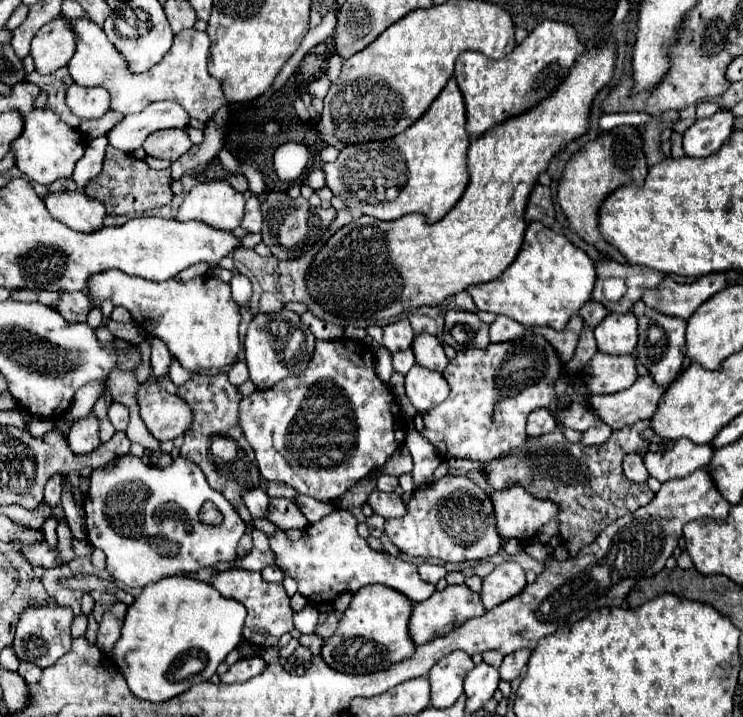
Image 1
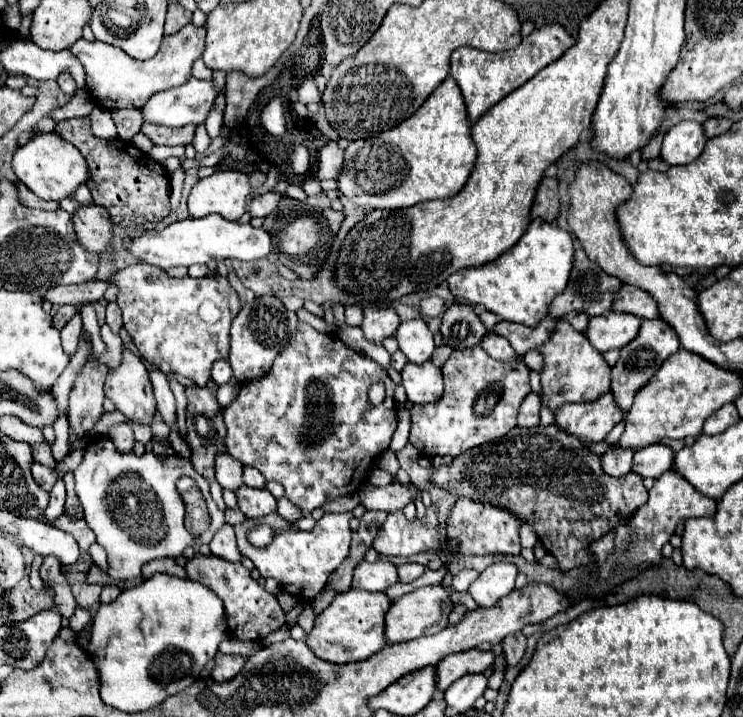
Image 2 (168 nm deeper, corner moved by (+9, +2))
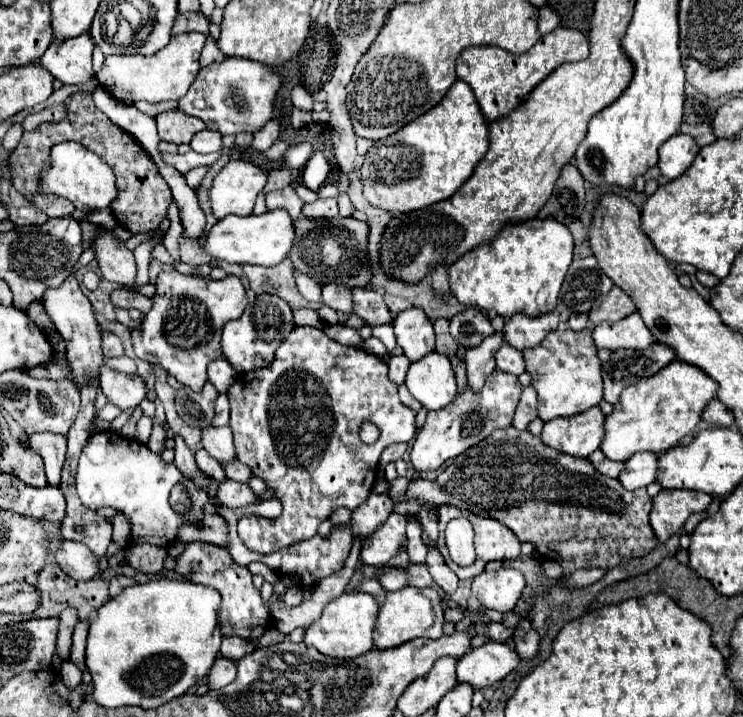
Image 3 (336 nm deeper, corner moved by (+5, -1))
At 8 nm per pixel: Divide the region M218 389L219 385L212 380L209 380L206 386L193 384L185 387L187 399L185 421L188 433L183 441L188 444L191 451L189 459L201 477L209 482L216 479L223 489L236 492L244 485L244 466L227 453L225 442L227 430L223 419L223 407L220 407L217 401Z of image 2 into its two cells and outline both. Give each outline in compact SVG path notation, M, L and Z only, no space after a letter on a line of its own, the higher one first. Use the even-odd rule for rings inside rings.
M209 380L206 386L196 384L185 387L187 407L186 407L186 437L184 442L188 444L191 451L190 461L196 472L209 482L215 479L215 458L218 454L227 452L226 449L226 427L223 419L223 407L217 401L217 391L219 385Z
M227 452L215 458L215 479L223 489L238 491L244 485L243 469L244 466Z

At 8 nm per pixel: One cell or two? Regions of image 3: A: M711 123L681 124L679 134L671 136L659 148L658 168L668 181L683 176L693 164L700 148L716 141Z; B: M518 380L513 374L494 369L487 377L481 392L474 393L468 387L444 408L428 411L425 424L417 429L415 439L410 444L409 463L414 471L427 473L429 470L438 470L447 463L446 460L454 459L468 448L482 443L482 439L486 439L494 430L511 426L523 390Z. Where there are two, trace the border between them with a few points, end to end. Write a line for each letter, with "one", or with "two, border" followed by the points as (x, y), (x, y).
A: two, border (679, 133), (682, 132), (689, 135), (699, 148)
B: one

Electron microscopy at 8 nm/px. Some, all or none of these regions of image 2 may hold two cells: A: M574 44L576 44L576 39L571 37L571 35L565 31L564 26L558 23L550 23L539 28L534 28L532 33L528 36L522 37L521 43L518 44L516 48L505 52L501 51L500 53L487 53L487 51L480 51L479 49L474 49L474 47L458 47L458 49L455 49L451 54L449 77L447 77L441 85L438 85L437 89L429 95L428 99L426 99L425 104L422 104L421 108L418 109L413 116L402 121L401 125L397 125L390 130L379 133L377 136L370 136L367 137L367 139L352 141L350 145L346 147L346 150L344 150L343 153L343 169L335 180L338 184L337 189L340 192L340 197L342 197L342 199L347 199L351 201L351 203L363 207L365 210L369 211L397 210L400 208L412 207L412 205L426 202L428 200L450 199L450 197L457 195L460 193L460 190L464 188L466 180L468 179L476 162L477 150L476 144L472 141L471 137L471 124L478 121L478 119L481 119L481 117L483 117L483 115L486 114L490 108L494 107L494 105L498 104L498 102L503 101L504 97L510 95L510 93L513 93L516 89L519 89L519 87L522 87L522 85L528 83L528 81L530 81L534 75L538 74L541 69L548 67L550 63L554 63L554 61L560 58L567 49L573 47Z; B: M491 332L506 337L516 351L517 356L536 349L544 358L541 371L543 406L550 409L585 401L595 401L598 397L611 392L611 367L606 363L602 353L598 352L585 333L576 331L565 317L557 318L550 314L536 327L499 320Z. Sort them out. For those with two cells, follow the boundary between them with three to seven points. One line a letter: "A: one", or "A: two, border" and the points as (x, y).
A: two, border (449, 76), (455, 80), (459, 88), (467, 118), (471, 123)
B: two, border (559, 318), (554, 325), (550, 338), (536, 349)

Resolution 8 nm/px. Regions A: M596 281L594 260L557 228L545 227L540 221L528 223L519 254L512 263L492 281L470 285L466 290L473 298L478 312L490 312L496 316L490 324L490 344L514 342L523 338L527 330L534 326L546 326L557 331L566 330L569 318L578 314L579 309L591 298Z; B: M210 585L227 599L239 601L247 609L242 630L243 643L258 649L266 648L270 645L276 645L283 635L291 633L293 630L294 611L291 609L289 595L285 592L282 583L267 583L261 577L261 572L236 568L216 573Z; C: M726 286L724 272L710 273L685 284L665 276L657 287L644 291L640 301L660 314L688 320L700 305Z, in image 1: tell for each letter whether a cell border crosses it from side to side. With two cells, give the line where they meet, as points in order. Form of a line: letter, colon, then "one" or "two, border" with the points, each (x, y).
A: two, border (496, 316), (502, 314), (510, 317), (520, 322), (527, 329)
B: one
C: one

